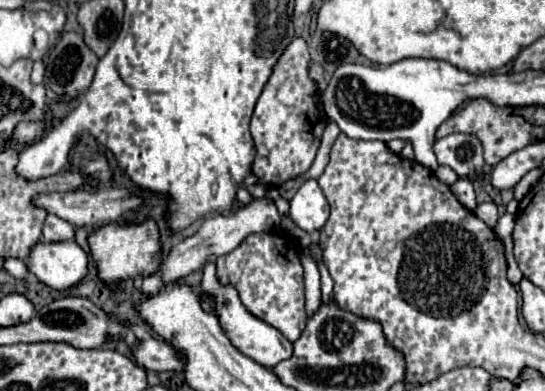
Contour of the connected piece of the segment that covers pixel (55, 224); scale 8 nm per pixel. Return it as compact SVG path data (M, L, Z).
M46 216L44 228L42 228L42 240L44 242L62 242L62 240L72 240L74 238L74 228L58 218L58 216Z

